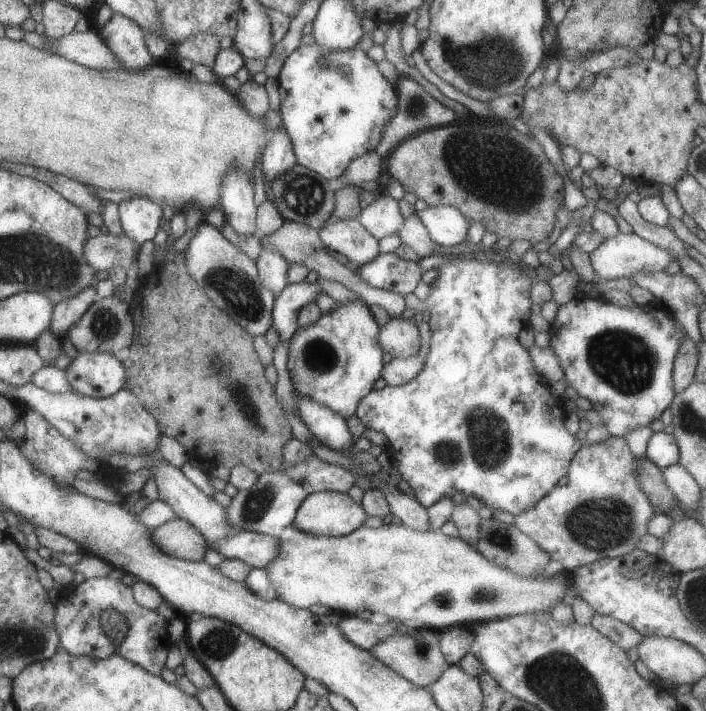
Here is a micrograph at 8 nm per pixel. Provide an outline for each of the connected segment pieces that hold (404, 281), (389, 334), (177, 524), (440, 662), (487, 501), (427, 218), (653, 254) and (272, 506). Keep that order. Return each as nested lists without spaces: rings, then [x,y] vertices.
[[[381,253],[372,263],[358,266],[356,274],[385,294],[404,296],[416,291],[422,270],[416,262],[403,260],[395,253]]]
[[[402,317],[391,318],[384,326],[380,326],[378,343],[382,351],[392,357],[402,359],[416,355],[420,349],[419,323]]]
[[[178,519],[149,530],[154,545],[166,555],[184,561],[203,561],[209,546],[206,538],[186,520]]]
[[[414,627],[407,633],[395,633],[380,643],[377,643],[369,652],[374,659],[380,660],[387,668],[412,682],[415,686],[426,687],[432,685],[449,665],[439,648],[440,633],[430,629]]]
[[[474,255],[454,256],[446,264],[438,268],[438,277],[430,284],[428,297],[422,301],[422,308],[430,312],[430,329],[432,339],[430,353],[424,369],[411,382],[403,386],[392,387],[387,385],[382,390],[372,390],[364,396],[358,404],[356,415],[362,421],[366,429],[379,431],[386,435],[388,445],[396,452],[404,452],[402,460],[396,461],[396,466],[402,475],[402,479],[408,482],[414,490],[415,500],[428,509],[443,497],[452,497],[454,492],[460,491],[464,495],[472,495],[478,498],[490,510],[502,510],[512,515],[525,512],[534,507],[546,494],[549,494],[556,486],[565,481],[574,454],[584,444],[576,435],[570,434],[565,428],[565,418],[568,412],[564,399],[554,397],[551,390],[544,387],[542,378],[537,374],[532,363],[529,350],[519,342],[519,335],[523,329],[529,328],[531,317],[530,308],[531,289],[536,279],[531,278],[528,271],[522,271],[518,266],[507,264],[506,260],[501,264],[496,262],[480,262]]]
[[[441,205],[416,212],[436,246],[456,246],[467,240],[471,224],[458,208]]]
[[[620,232],[617,236],[604,239],[602,245],[590,254],[590,259],[592,260],[595,274],[598,274],[605,281],[619,279],[624,276],[631,278],[632,275],[640,270],[648,273],[665,271],[675,261],[678,262],[672,253],[643,240],[634,232],[627,234]]]
[[[275,469],[274,472],[267,471],[259,476],[259,480],[250,489],[239,490],[238,494],[232,498],[232,504],[225,509],[225,518],[227,524],[236,531],[251,531],[268,537],[278,539],[283,536],[283,531],[294,523],[297,516],[297,510],[304,503],[308,494],[302,487],[302,484],[294,483],[284,472],[281,474]]]

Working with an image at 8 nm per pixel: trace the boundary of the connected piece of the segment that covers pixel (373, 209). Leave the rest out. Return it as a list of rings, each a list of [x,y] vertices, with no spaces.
[[[378,195],[376,200],[361,210],[358,220],[378,241],[391,234],[398,234],[405,224],[398,201],[390,195]]]

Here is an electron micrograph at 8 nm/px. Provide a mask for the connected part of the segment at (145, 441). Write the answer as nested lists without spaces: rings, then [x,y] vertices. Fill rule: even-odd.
[[[33,383],[15,385],[14,398],[28,404],[48,423],[58,430],[60,435],[72,440],[78,448],[90,457],[101,460],[108,453],[122,455],[142,455],[154,452],[162,435],[156,420],[139,404],[136,396],[127,389],[113,396],[94,399],[83,396],[74,390],[64,393],[50,393]]]

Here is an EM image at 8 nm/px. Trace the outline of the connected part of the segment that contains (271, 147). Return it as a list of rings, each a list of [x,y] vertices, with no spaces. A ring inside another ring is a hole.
[[[278,127],[272,132],[261,158],[263,174],[269,184],[298,163],[293,152],[292,142],[283,127]]]

